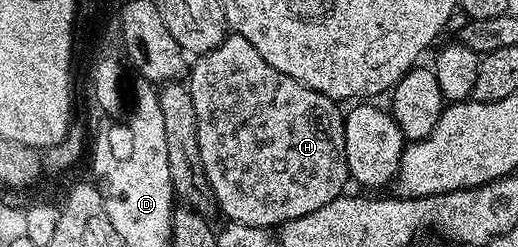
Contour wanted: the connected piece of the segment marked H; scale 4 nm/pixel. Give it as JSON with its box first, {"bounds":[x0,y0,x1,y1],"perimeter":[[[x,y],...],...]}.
{"bounds":[189,33,349,229],"perimeter":[[[234,33],[228,34],[215,48],[198,56],[190,64],[189,86],[193,97],[193,109],[197,109],[197,141],[201,149],[201,165],[215,194],[218,210],[220,212],[223,210],[230,222],[275,229],[297,217],[305,217],[305,213],[313,213],[313,209],[321,209],[321,205],[329,205],[329,201],[344,194],[346,187],[343,186],[349,183],[343,128],[345,115],[342,110],[339,112],[340,104],[336,100],[301,85],[301,81],[293,77],[285,77],[285,73],[281,73],[281,69],[273,69],[273,65],[269,65],[269,61],[265,61],[265,57],[261,57],[261,53],[257,53],[257,49],[253,49],[249,41],[245,41],[245,37]]]}

